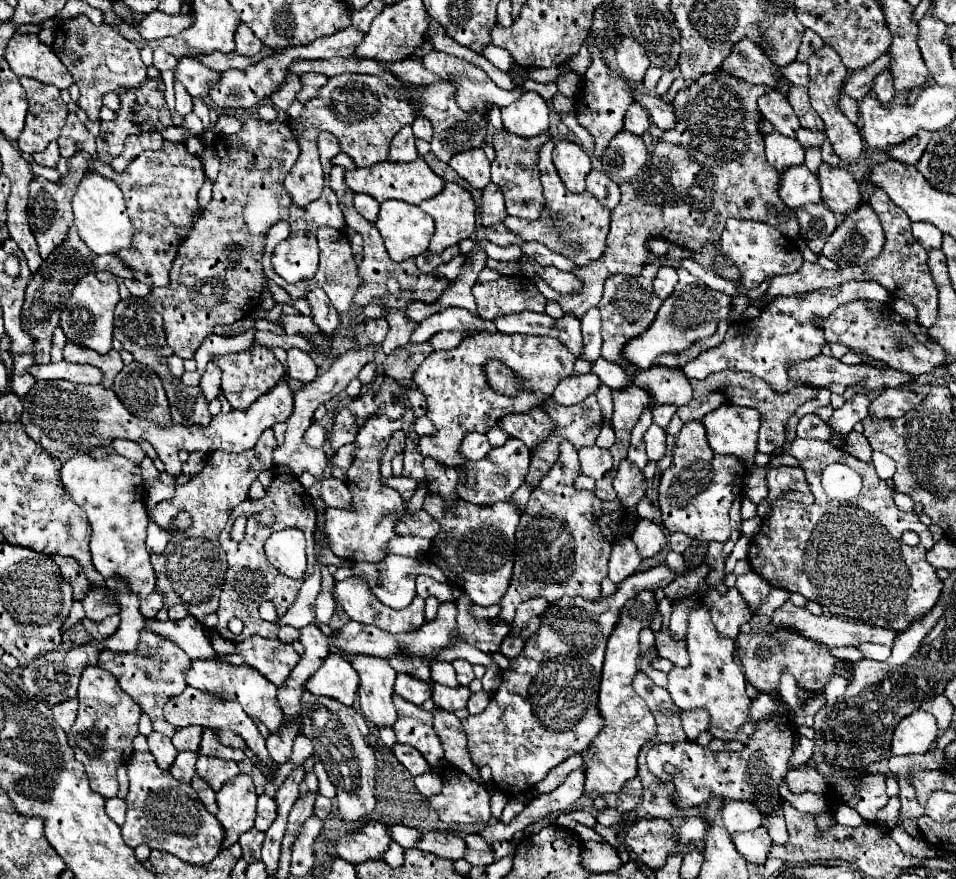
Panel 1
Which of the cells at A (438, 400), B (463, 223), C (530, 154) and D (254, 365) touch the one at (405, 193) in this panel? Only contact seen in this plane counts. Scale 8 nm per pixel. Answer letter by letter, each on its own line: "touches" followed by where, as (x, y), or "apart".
A: apart
B: touches (434, 195)
C: apart
D: apart

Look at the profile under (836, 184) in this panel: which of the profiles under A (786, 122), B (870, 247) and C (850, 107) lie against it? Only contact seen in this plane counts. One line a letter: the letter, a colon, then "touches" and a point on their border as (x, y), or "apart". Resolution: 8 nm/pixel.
A: apart
B: touches (853, 210)
C: apart

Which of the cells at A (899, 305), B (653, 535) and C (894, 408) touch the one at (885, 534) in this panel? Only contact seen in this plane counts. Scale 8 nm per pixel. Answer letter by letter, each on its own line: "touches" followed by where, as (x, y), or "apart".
A: apart
B: apart
C: apart

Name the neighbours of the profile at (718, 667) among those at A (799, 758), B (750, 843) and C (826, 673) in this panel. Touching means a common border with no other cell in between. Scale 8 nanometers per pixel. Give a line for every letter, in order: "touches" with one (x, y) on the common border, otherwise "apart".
A: apart
B: apart
C: touches (743, 673)

